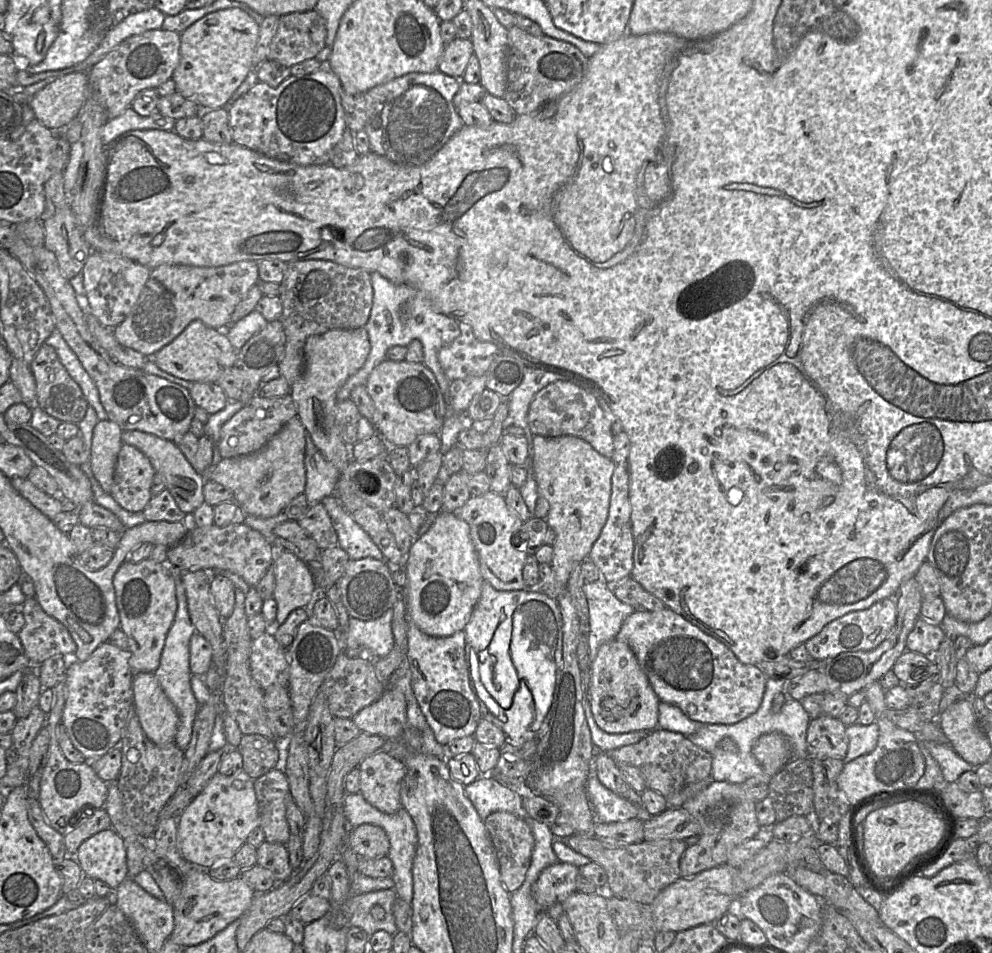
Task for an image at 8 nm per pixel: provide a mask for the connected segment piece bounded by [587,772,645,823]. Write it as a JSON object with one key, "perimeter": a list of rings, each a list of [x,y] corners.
{"perimeter":[[[594,772],[588,777],[587,793],[597,821],[625,822],[645,815],[642,807],[634,805],[602,785]]]}

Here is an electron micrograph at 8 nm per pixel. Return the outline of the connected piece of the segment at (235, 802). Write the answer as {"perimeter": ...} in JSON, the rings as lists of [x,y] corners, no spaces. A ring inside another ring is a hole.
{"perimeter":[[[243,769],[229,776],[217,772],[177,818],[177,842],[184,859],[193,866],[208,871],[223,860],[234,859],[236,852],[246,843],[249,834],[258,826],[259,809],[254,779]]]}

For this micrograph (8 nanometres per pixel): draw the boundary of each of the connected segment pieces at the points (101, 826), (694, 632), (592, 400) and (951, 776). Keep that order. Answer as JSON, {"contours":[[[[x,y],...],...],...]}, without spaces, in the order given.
{"contours":[[[[104,808],[88,809],[83,812],[81,820],[64,834],[65,848],[69,856],[75,856],[78,847],[84,840],[111,827],[110,817]]],[[[667,607],[656,611],[635,610],[624,620],[621,629],[615,639],[627,643],[629,647],[632,649],[641,669],[646,674],[660,702],[665,702],[679,707],[682,710],[682,712],[693,721],[708,724],[735,724],[743,720],[744,718],[748,717],[749,715],[755,713],[762,702],[767,677],[765,676],[764,672],[760,669],[760,667],[740,662],[734,655],[734,653],[726,645],[724,645],[722,642],[715,639],[714,637],[706,634],[697,626],[691,624],[689,621],[683,618],[683,616]]],[[[566,375],[560,381],[552,382],[534,396],[528,411],[528,423],[533,435],[559,437],[564,435],[578,436],[587,441],[601,455],[612,458],[614,435],[611,430],[613,412],[605,402],[603,393],[590,381],[577,375]]],[[[924,741],[924,744],[930,755],[938,763],[945,783],[955,783],[963,773],[975,770],[950,745],[941,745],[931,741]]]]}

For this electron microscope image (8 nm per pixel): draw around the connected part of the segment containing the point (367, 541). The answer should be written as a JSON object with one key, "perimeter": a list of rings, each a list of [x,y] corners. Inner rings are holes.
{"perimeter":[[[335,495],[326,496],[321,503],[326,508],[338,536],[338,545],[350,559],[374,558],[386,561],[369,534],[351,517]]]}

